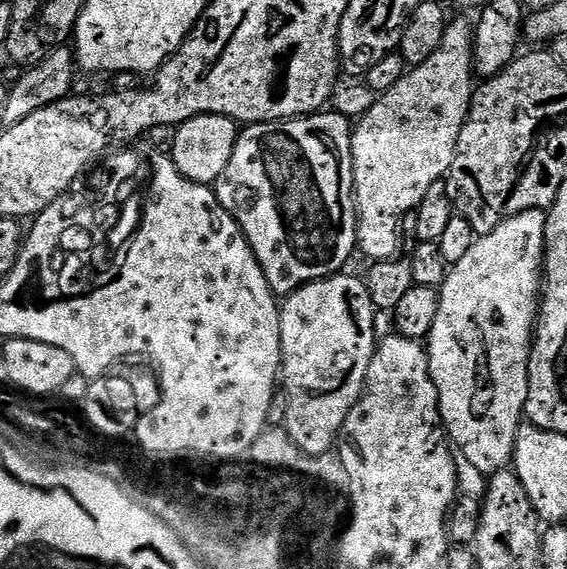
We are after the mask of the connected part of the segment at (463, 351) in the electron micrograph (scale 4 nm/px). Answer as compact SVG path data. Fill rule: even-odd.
M540 209L523 211L511 219L507 219L495 231L478 236L473 242L471 251L459 259L459 263L452 266L445 274L439 292L439 315L435 315L435 327L431 327L427 338L427 352L429 354L429 370L431 379L437 388L439 395L439 407L441 408L441 423L445 427L446 434L454 446L459 450L460 456L465 457L479 471L486 475L492 475L508 470L513 459L513 448L517 442L517 432L523 424L525 400L529 390L529 352L533 349L535 326L539 316L539 298L543 293L543 266L545 263L545 219L546 214Z

